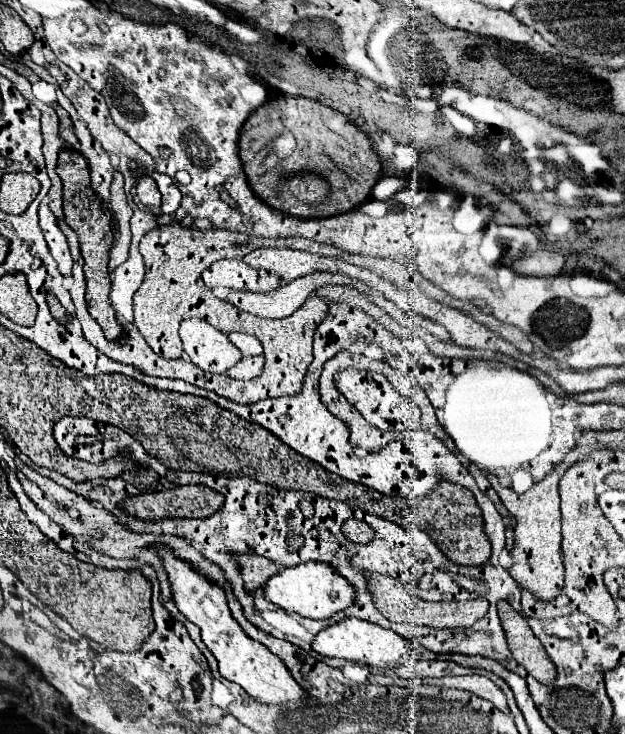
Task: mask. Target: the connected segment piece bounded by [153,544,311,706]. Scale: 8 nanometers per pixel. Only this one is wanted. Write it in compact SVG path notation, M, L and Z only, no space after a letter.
M155 544L153 548L169 576L173 602L177 610L187 620L191 620L195 626L199 626L201 640L205 642L209 652L217 658L221 676L225 676L231 682L237 682L249 696L257 698L261 704L283 706L287 702L309 702L311 700L309 692L303 692L303 688L297 686L297 680L293 680L293 674L289 672L289 668L285 668L285 662L279 656L267 652L267 648L261 642L249 638L243 632L239 622L229 612L227 594L223 586L207 580L203 574L199 574L193 568L191 562L177 558L169 546Z

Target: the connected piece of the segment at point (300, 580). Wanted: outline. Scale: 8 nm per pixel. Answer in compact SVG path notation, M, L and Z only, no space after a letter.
M305 562L291 568L281 568L279 574L269 578L269 582L265 584L265 598L287 612L295 612L305 618L325 620L355 604L357 592L355 586L349 584L349 580L343 578L331 564Z

